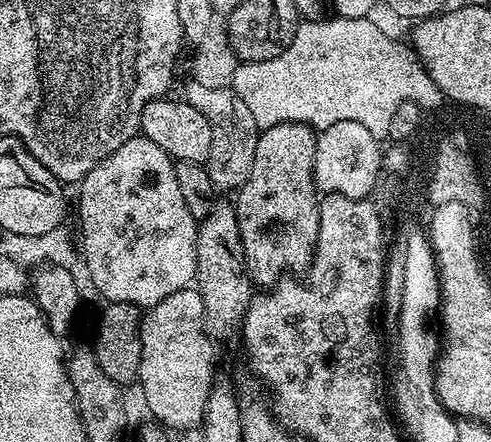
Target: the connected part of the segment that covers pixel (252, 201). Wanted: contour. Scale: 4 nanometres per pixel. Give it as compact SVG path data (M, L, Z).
M277 123L265 128L256 141L256 157L248 181L236 192L236 212L243 257L251 280L269 289L287 273L310 270L318 247L320 192L314 186L315 128L307 123Z

